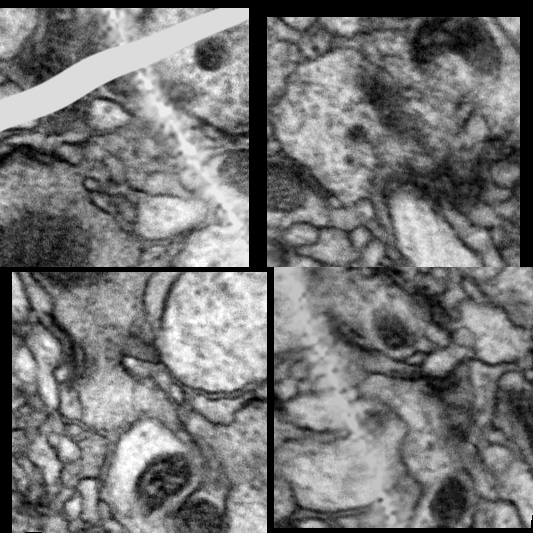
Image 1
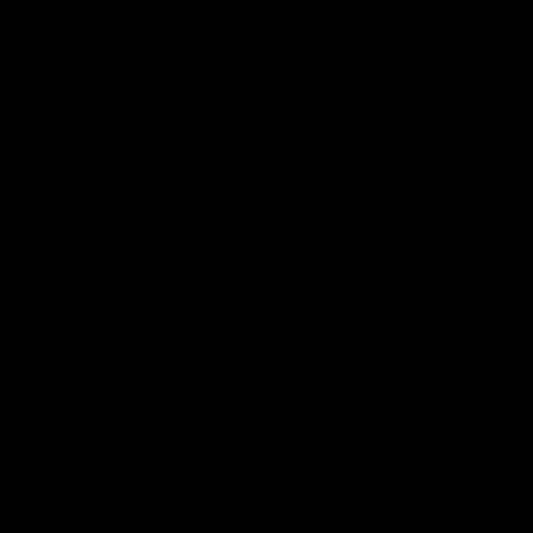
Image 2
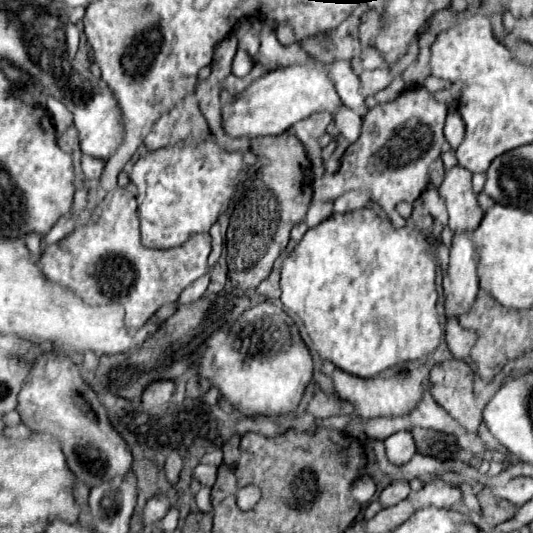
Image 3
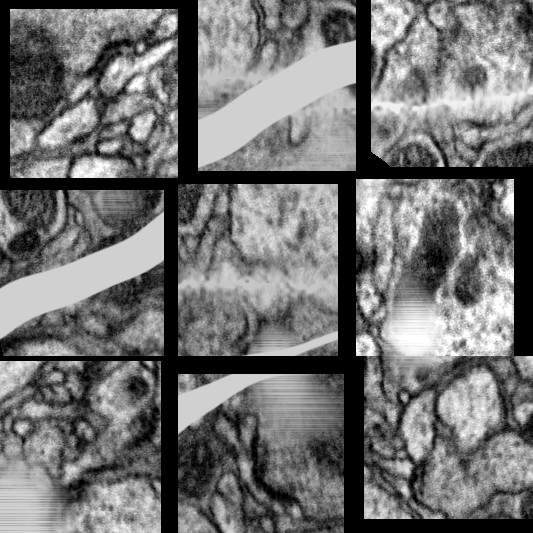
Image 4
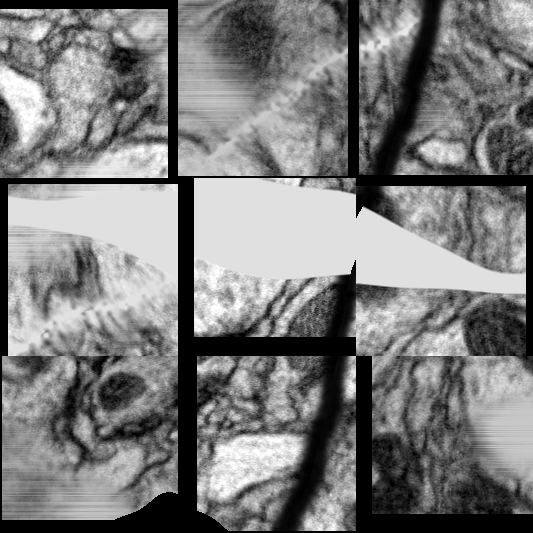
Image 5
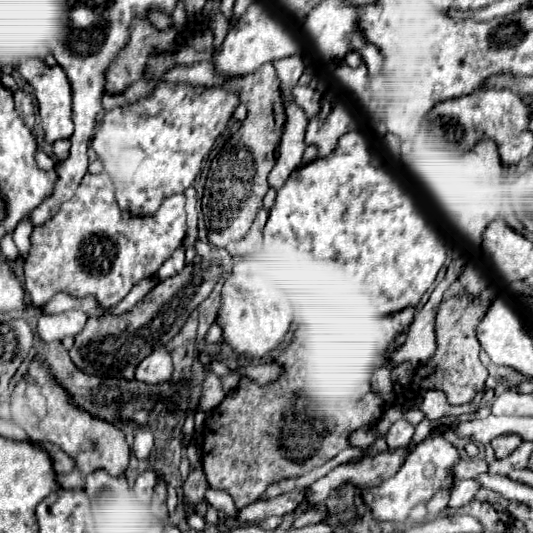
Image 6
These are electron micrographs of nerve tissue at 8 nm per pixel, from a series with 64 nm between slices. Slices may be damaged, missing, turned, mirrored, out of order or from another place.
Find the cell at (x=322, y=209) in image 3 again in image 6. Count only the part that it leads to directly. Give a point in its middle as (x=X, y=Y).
(x=291, y=154)

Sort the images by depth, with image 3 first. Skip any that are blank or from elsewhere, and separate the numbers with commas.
3, 6, 5, 1, 4

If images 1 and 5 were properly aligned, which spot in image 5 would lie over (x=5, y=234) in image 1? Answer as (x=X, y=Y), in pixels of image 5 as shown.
(x=265, y=13)

